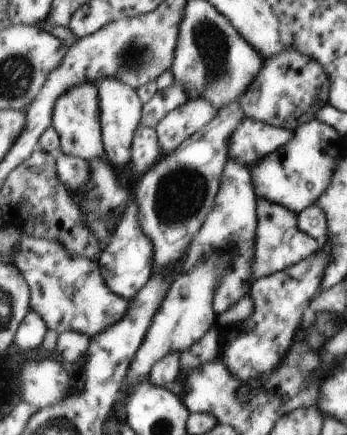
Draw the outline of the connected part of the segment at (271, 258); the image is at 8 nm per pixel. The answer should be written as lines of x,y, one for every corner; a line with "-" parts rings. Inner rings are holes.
257,197
257,234
255,239
255,257
253,258
253,281
258,278
282,271
294,263
302,261
308,255
315,254
318,243
306,235
297,224
297,214
283,205

